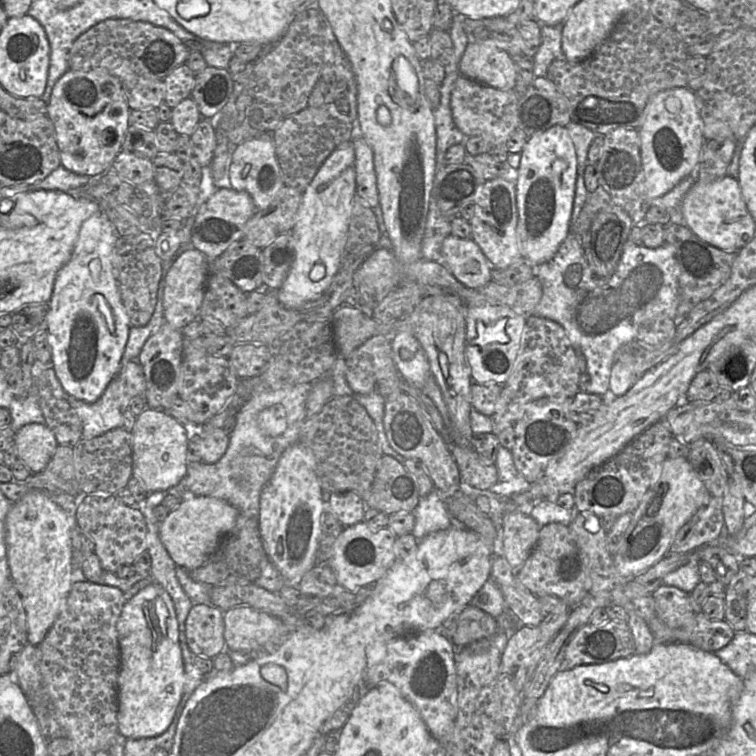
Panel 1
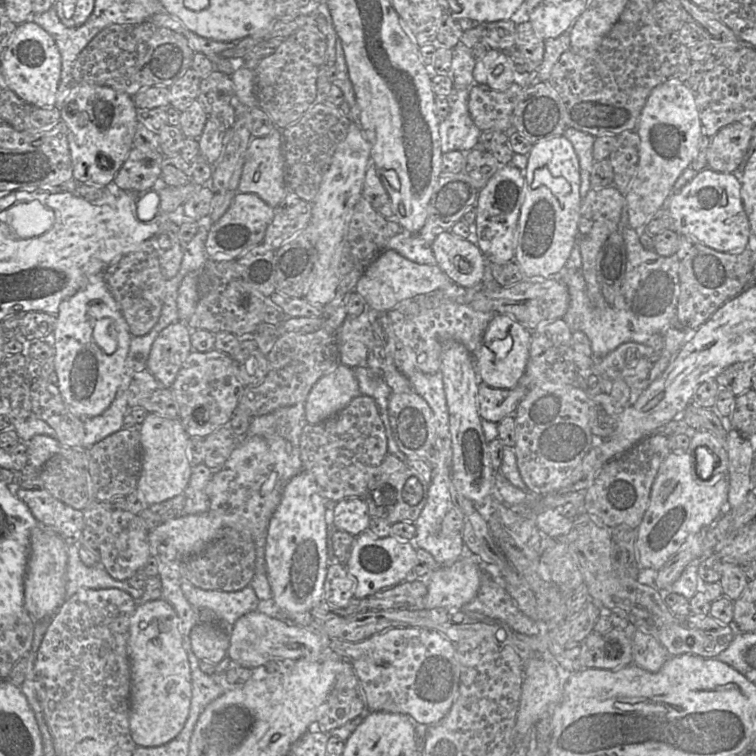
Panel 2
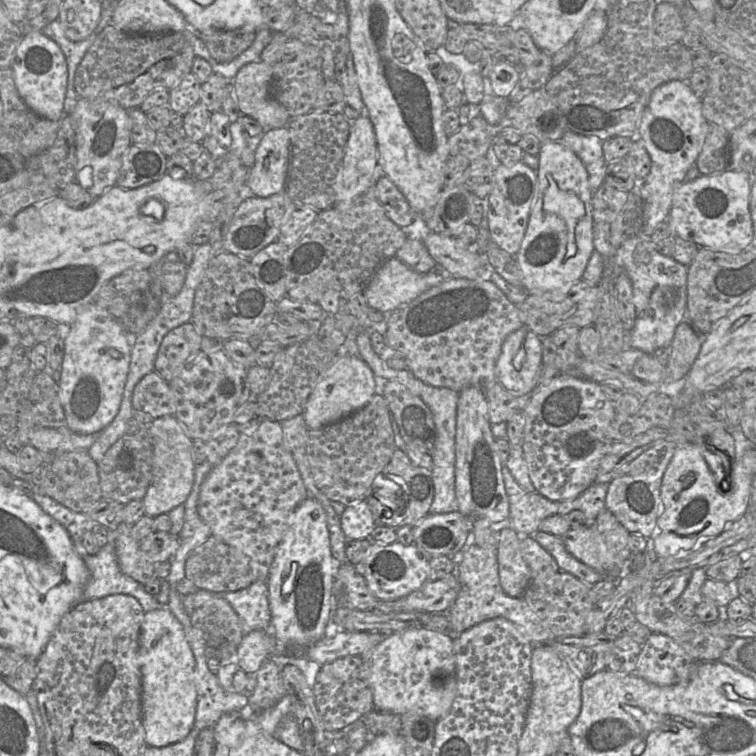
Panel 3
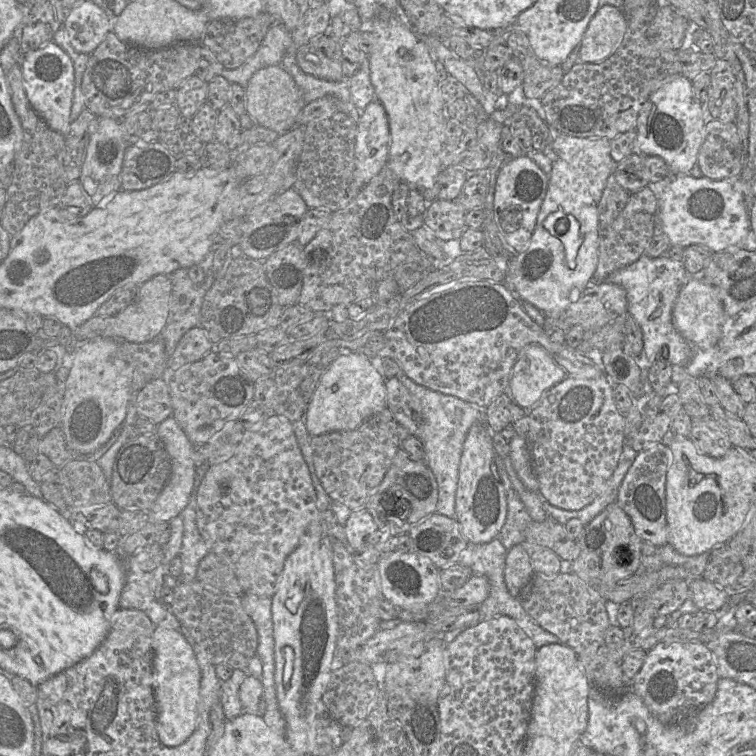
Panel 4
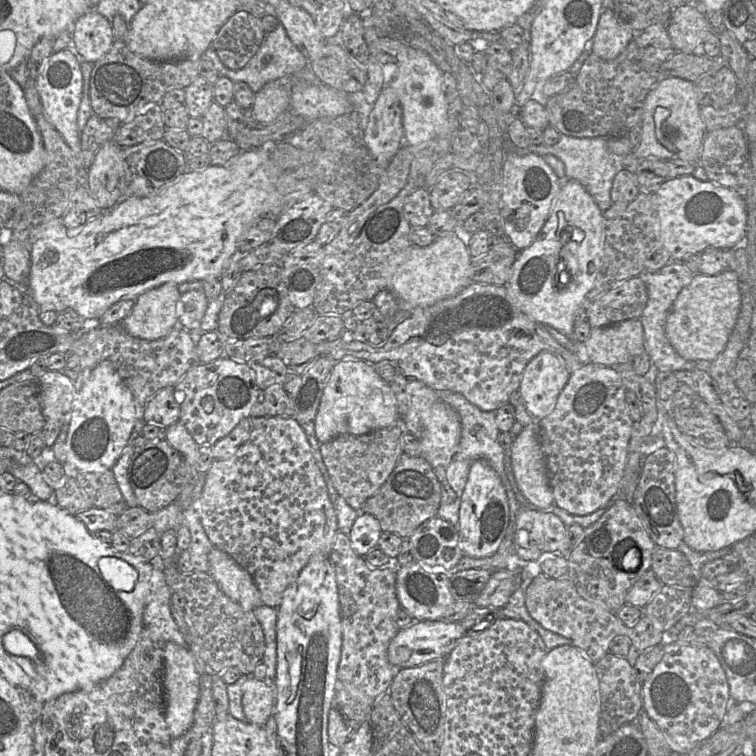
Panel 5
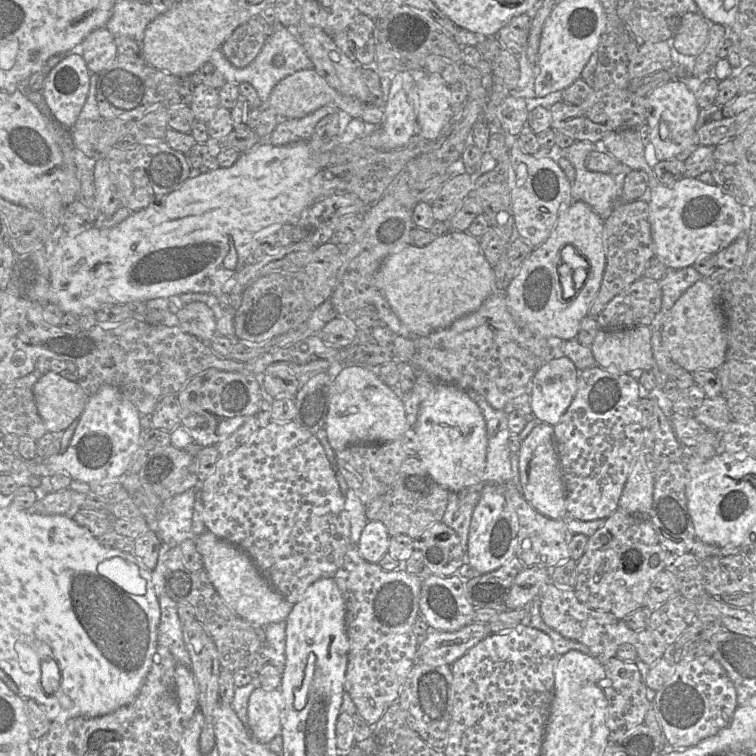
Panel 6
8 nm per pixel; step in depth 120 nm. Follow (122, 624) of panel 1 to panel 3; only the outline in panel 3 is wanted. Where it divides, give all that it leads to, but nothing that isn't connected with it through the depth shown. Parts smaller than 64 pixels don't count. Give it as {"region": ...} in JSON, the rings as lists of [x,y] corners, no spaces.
{"region":[[[167,607],[145,612],[139,635],[138,664],[142,723],[148,747],[164,747],[182,741],[195,721],[195,659],[182,625]]]}

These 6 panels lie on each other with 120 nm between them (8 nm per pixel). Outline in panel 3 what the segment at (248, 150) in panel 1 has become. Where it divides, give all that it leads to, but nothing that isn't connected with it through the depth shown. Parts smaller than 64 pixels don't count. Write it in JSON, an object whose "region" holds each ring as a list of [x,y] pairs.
{"region":[[[288,127],[265,131],[254,151],[255,161],[246,184],[257,197],[268,197],[286,191],[290,155]]]}

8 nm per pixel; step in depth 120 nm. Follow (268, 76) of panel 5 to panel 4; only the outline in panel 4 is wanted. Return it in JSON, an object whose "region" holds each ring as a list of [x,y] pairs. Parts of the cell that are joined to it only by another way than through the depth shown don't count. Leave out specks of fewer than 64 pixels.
{"region":[[[279,24],[268,28],[255,54],[235,69],[223,67],[208,47],[200,44],[200,50],[202,58],[209,62],[216,75],[245,88],[256,71],[268,66],[280,65],[290,45],[290,32]]]}

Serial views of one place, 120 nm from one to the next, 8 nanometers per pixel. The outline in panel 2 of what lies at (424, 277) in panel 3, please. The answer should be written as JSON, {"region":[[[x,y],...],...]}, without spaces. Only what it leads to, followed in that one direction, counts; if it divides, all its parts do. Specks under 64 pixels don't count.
{"region":[[[385,249],[365,270],[355,290],[364,297],[369,308],[388,312],[399,303],[454,284],[437,265],[414,263],[396,251]]]}

